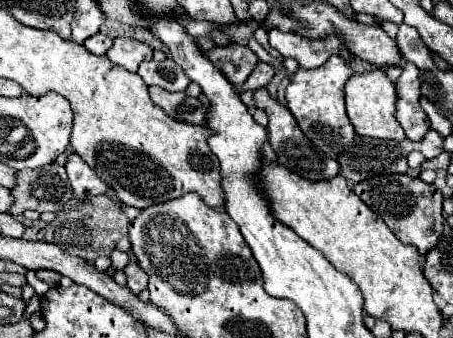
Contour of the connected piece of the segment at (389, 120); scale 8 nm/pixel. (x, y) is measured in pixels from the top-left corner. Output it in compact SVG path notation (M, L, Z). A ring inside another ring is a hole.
M381 69L365 71L359 75L351 75L345 83L345 103L347 103L347 115L357 131L357 135L363 137L375 137L375 139L395 139L403 141L405 131L395 119L395 83L383 73Z

